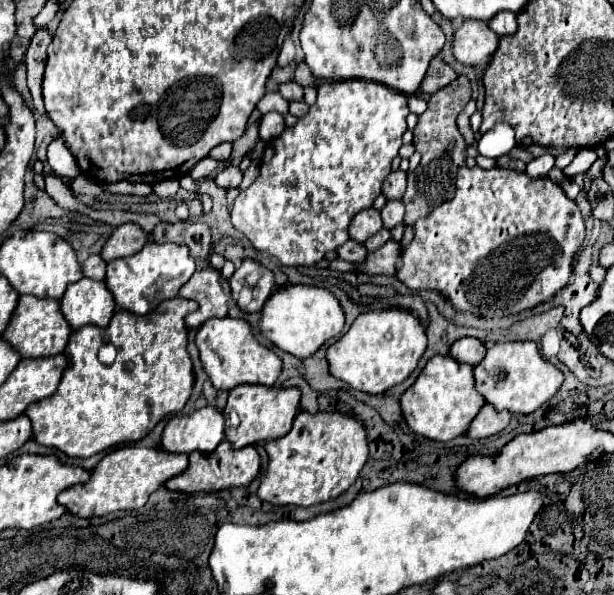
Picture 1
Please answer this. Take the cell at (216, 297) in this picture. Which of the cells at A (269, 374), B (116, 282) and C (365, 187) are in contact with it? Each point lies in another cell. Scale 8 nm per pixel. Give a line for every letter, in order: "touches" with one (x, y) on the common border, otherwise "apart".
A: touches (212, 317)
B: touches (187, 281)
C: apart

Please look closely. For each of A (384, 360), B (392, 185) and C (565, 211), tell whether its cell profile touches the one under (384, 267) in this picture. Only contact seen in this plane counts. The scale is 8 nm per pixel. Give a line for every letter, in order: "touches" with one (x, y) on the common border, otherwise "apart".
A: apart
B: apart
C: touches (398, 263)

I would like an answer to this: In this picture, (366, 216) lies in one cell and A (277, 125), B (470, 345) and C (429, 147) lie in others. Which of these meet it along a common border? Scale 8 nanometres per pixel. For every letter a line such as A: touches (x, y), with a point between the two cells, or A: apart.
A: apart
B: apart
C: apart

